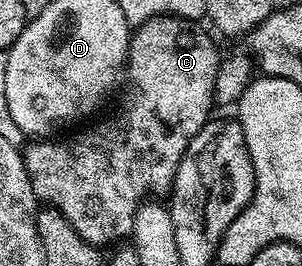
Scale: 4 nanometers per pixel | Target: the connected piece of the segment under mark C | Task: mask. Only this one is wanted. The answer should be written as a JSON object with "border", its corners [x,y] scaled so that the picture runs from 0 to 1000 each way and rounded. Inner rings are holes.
{"border":[[[526,60],[520,68],[493,68],[474,98],[460,102],[434,132],[424,162],[424,229],[417,237],[417,323],[424,308],[424,402],[401,429],[384,429],[374,444],[358,444],[348,459],[331,459],[321,474],[305,474],[295,489],[268,496],[255,519],[238,519],[228,534],[185,534],[199,526],[106,526],[96,530],[93,553],[76,553],[79,628],[93,650],[93,673],[106,695],[106,718],[119,726],[123,748],[136,763],[156,767],[169,786],[205,797],[205,812],[219,827],[232,827],[232,842],[245,857],[245,872],[258,872],[258,887],[272,887],[272,902],[285,902],[298,921],[321,932],[344,932],[354,910],[394,914],[401,902],[421,898],[437,876],[437,835],[450,820],[450,797],[464,786],[470,763],[493,737],[530,737],[517,729],[553,733],[570,711],[583,650],[596,628],[603,586],[616,571],[616,556],[629,541],[629,526],[642,526],[642,511],[656,511],[656,496],[675,485],[675,470],[695,451],[689,429],[709,414],[715,376],[715,289],[722,286],[722,256],[735,229],[735,203],[715,192],[715,173],[659,113],[659,94],[639,90],[632,79],[579,60]]]}

